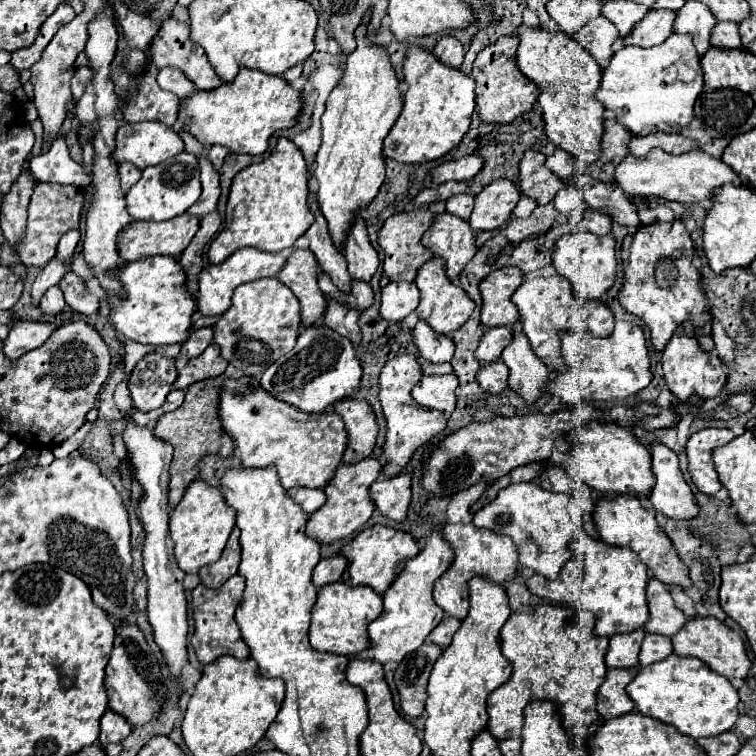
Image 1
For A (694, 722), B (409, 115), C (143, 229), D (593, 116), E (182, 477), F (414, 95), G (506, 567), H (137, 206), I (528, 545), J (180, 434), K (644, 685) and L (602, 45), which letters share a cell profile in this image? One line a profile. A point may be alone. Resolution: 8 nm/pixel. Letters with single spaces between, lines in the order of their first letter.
A K
B F
C
D
E J
G
H
I
L

